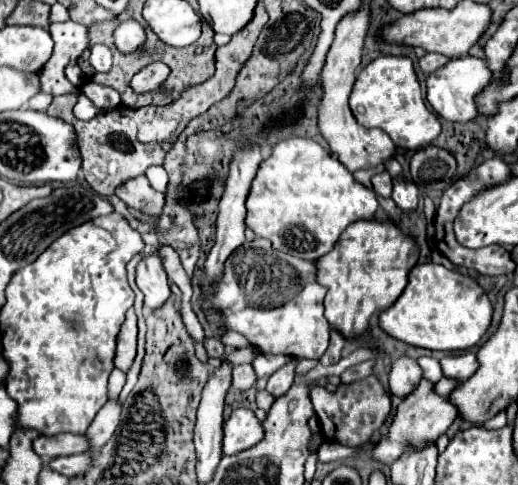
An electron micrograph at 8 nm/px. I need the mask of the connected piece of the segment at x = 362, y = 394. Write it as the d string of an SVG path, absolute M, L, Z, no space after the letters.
M370 375L350 385L338 385L336 391L314 387L312 405L322 425L322 435L328 441L334 441L346 447L356 447L356 445L366 445L372 439L374 431L380 431L380 427L386 423L392 411L392 395L382 387L376 375Z

